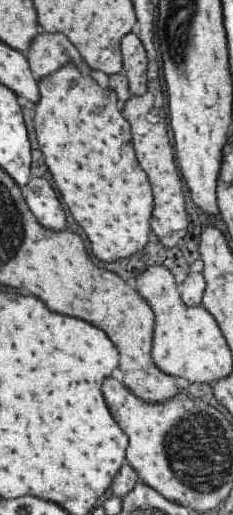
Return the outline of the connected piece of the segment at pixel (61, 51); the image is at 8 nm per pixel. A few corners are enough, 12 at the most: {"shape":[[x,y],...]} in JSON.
{"shape":[[40,30],[24,57],[36,81],[65,64],[89,70],[59,33]]}

